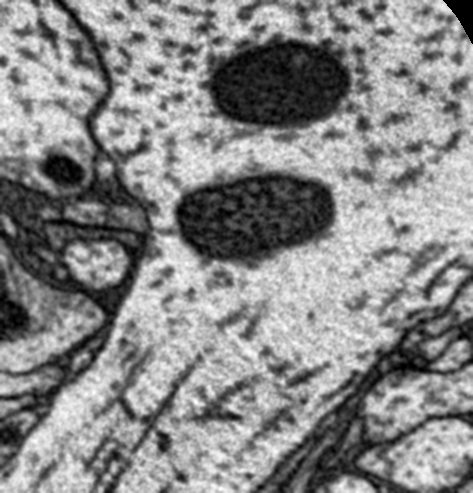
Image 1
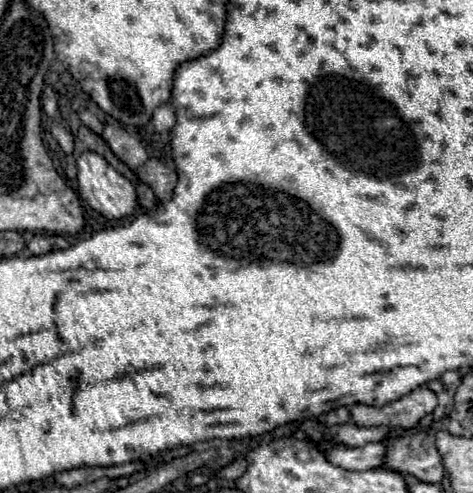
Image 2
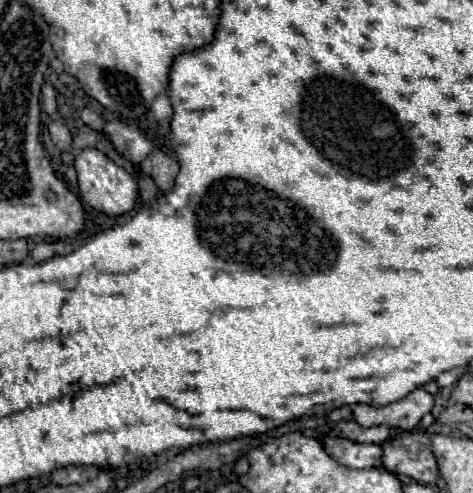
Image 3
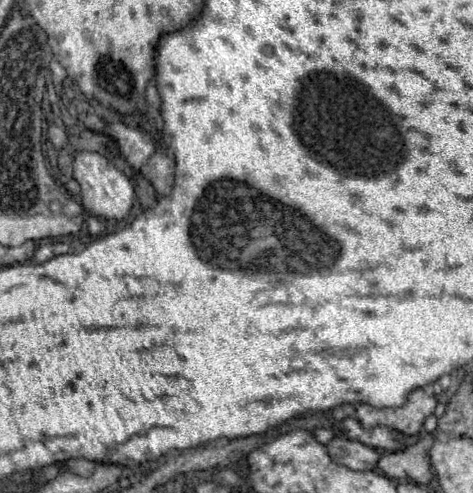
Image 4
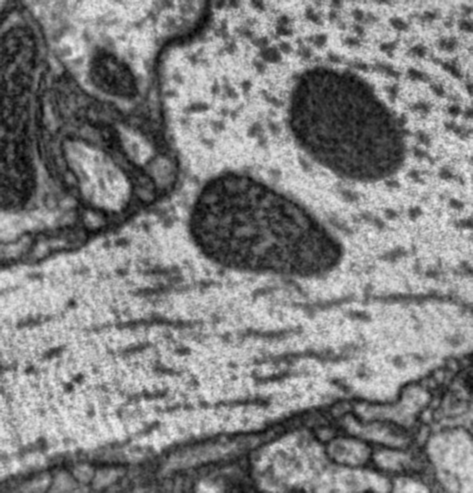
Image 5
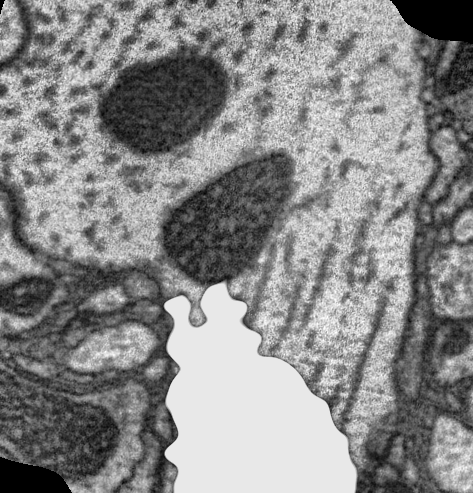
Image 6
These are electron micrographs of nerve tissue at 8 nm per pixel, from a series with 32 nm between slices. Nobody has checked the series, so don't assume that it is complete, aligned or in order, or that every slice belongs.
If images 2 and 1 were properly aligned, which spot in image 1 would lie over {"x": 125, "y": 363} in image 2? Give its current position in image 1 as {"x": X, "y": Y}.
{"x": 200, "y": 405}

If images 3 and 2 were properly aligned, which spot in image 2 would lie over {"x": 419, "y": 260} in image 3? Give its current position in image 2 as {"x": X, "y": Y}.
{"x": 425, "y": 259}

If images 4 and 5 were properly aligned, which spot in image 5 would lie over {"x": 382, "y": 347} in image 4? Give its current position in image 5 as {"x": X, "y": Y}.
{"x": 377, "y": 347}

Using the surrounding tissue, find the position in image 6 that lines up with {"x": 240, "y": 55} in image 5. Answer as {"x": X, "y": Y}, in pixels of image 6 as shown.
{"x": 61, "y": 169}

